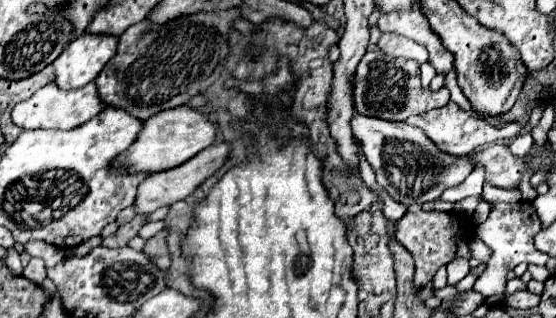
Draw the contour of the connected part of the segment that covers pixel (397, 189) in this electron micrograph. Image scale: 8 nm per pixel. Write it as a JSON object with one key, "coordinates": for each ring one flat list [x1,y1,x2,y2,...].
{"coordinates":[[354,115,352,133,362,143,362,151,376,173,376,181,388,195,402,205,422,205,436,201,446,187,460,185,472,171,472,163,466,157,452,157,442,151,418,129,400,121,384,121,378,117]]}

